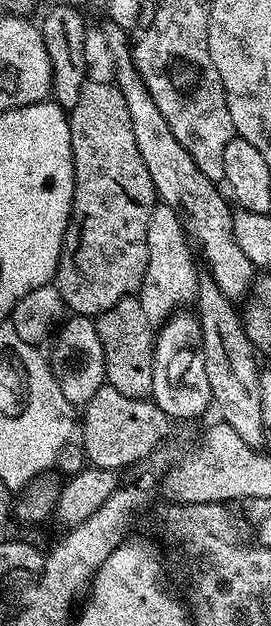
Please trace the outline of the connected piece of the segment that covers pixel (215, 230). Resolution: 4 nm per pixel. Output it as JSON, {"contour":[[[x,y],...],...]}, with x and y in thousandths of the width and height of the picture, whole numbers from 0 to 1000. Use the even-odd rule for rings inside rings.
{"contour":[[[428,37],[391,38],[376,46],[428,101],[421,133],[465,157],[487,206],[509,227],[509,246],[524,246],[539,259],[539,272],[554,272],[554,284],[576,299],[579,315],[661,337],[697,379],[716,385],[745,415],[753,407],[753,415],[782,433],[771,435],[779,447],[812,458],[819,470],[834,470],[845,479],[882,482],[911,466],[919,471],[934,458],[937,423],[930,414],[893,399],[893,393],[878,393],[863,377],[860,327],[852,326],[852,332],[827,321],[823,310],[797,302],[808,300],[801,289],[760,284],[760,278],[731,272],[716,252],[701,252],[672,227],[642,220],[642,208],[627,208],[627,195],[613,195],[598,176],[568,166],[568,157],[546,149],[539,131],[517,123],[517,113],[502,109],[480,64],[472,70],[476,53]]]}

